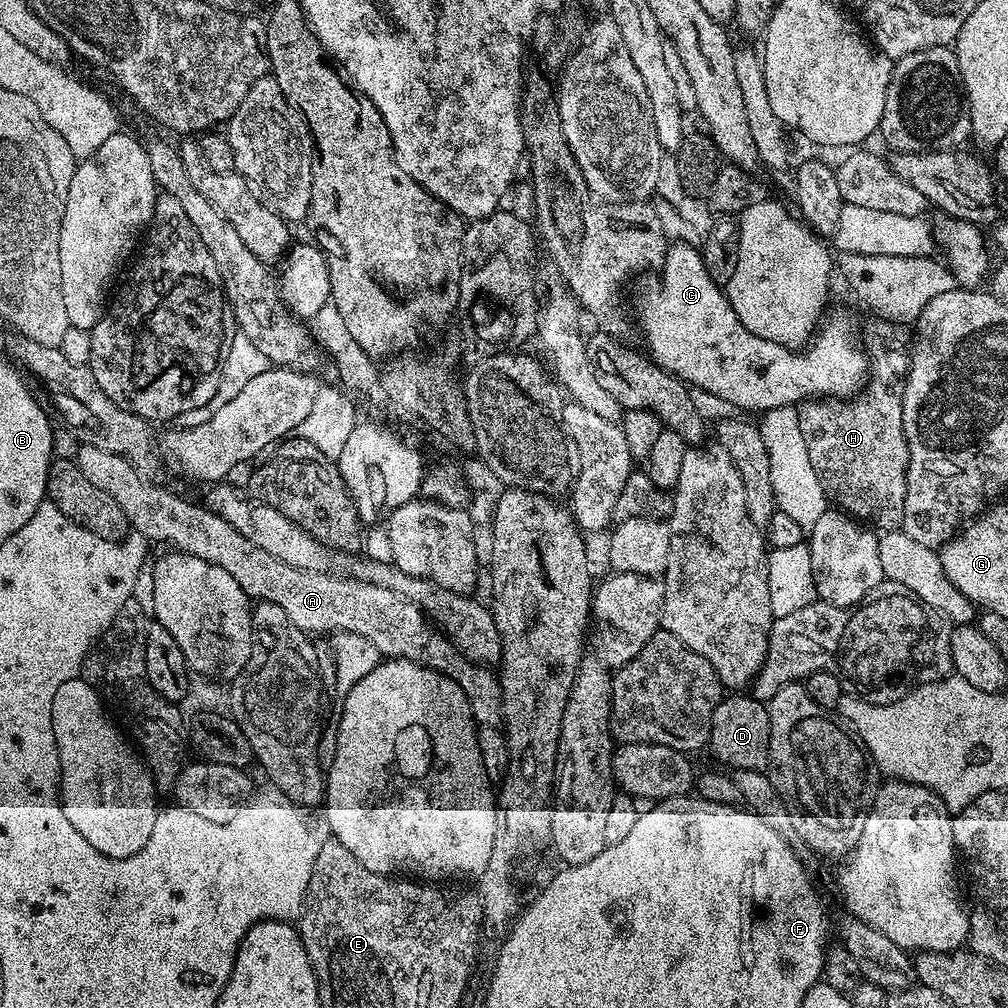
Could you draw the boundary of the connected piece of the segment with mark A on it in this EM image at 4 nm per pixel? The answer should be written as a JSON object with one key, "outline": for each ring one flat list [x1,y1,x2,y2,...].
{"outline":[[84,446,80,453,75,453,74,459,76,465,82,470,82,474,86,474,86,478,90,478,90,482,94,482,94,486,98,486,98,490,106,490,106,494,110,494,110,498,114,498,114,502,118,502,118,506,122,506,122,514,126,514,129,525,145,540,149,542,157,540,160,544,168,544,164,546,189,552,206,562,218,565,221,572,230,574,230,578,234,578,234,582,238,582,240,591,245,597,253,596,253,601,265,600,282,606,282,610,286,610,290,622,294,622,294,626,298,626,303,632,309,634,316,634,316,631,320,631,320,634,324,634,324,631,328,631,328,634,335,633,343,624,350,622,351,616,356,616,358,608,366,608,364,599,368,593,368,584,349,582,347,579,337,578,331,574,298,570,294,566,286,566,286,562,278,562,278,558,274,558,274,554,266,554,266,550,255,548,242,533,234,530,234,526,230,526,230,522,226,522,226,518,222,518,203,503,200,503,201,505,191,504,190,501,183,500,178,493,151,484,136,469,139,467,126,457,113,452,102,452,95,446]]}

